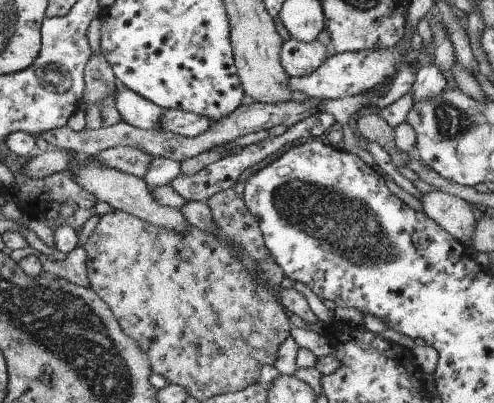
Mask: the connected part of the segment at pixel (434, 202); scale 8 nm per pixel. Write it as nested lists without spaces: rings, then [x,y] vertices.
[[[434,190],[420,197],[423,212],[436,221],[461,243],[468,246],[472,242],[476,219],[469,205],[462,197]]]

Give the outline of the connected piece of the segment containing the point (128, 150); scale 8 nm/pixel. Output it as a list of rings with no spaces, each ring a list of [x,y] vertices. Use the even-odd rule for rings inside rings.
[[[118,146],[99,152],[96,155],[96,160],[106,164],[108,168],[116,168],[120,172],[143,179],[154,158],[140,148]]]

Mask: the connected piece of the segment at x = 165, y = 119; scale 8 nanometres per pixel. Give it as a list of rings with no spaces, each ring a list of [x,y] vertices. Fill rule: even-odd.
[[[164,109],[163,116],[160,116],[160,130],[188,138],[206,132],[212,123],[206,116],[185,110]]]

